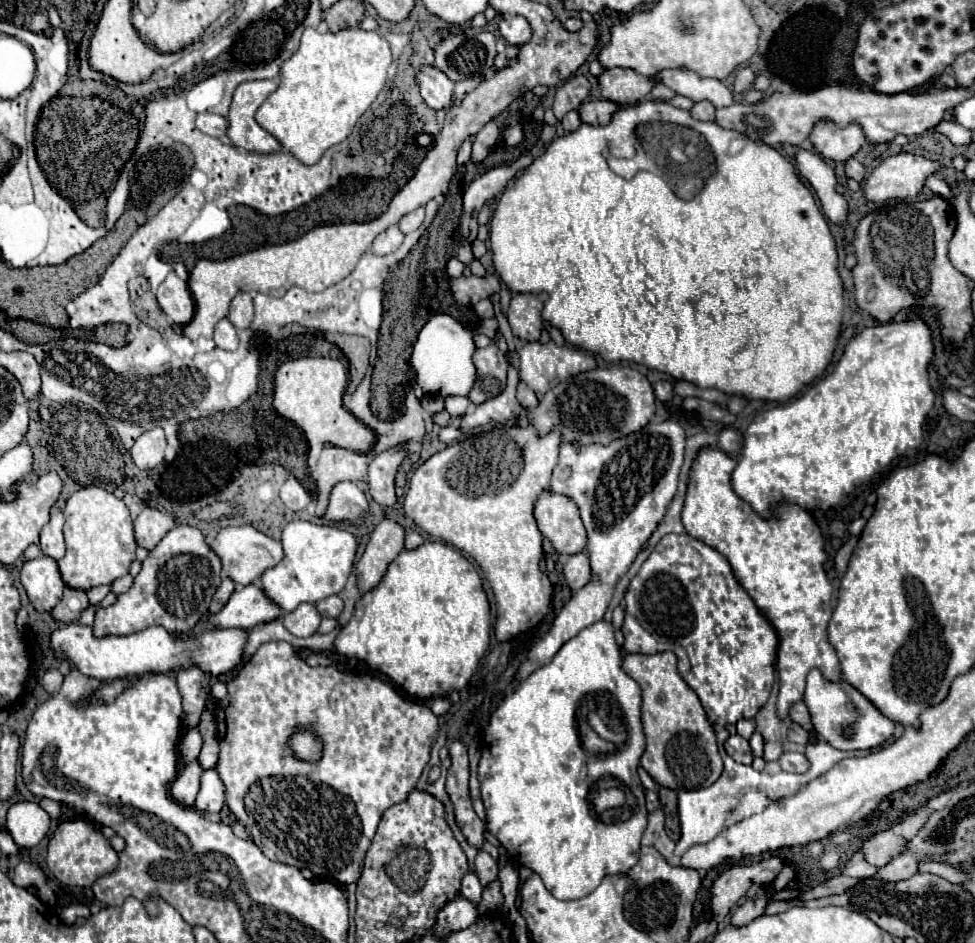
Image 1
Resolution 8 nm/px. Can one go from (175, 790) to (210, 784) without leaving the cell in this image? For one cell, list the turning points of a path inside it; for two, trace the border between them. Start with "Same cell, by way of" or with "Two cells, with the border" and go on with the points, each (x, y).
Two cells, with the border (194, 807), (194, 805), (196, 804), (196, 797), (199, 793), (200, 788), (200, 773), (203, 773), (204, 769)

